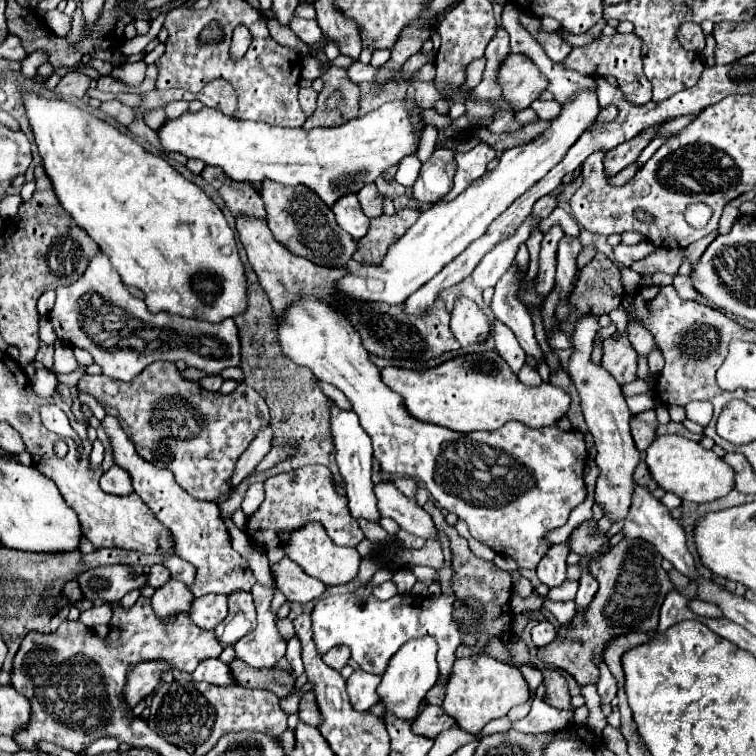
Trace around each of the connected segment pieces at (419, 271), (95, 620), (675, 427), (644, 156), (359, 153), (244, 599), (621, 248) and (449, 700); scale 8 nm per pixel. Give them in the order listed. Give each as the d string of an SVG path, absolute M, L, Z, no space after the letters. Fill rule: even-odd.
M579 90L571 96L569 102L561 104L559 116L551 120L551 126L539 134L535 140L525 142L521 146L509 148L503 152L495 170L485 172L477 178L467 190L463 190L451 202L437 202L429 210L421 212L419 220L407 230L403 238L399 238L387 252L385 260L379 266L359 264L355 260L349 262L349 274L337 282L339 290L345 296L361 298L361 300L379 300L387 304L401 304L411 296L411 292L419 290L431 276L443 270L453 258L457 258L473 240L483 236L487 226L511 206L523 192L527 192L535 182L539 182L575 144L575 140L595 122L599 114L597 92L595 90Z
M101 604L101 606L93 606L85 612L81 612L81 618L79 618L87 628L95 628L95 626L101 626L101 624L109 624L111 620L111 604Z
M669 422L667 426L659 426L657 434L679 434L679 436L685 436L685 438L697 440L697 442L703 438L701 434L693 434L693 432L689 432L687 428L683 428L683 424L675 424L675 422Z
M653 138L653 140L651 140L651 142L641 150L641 154L639 154L639 158L637 158L637 166L641 168L641 166L649 160L649 156L651 156L651 154L661 146L661 144L663 144L663 142L661 142L661 138Z
M393 100L363 118L349 120L347 124L305 132L303 128L239 122L219 110L203 108L197 114L185 112L177 120L167 120L159 130L159 138L165 150L181 152L187 158L199 158L209 166L217 166L231 180L273 180L285 186L303 184L331 208L339 198L357 194L365 184L375 182L383 172L419 150L419 140L427 126L423 112L425 108L419 102L409 106L405 100ZM413 108L419 112L419 130L415 130L413 124Z
M235 592L229 596L229 618L227 622L237 614L237 612L243 612L245 618L251 622L251 628L255 628L255 606L253 606L253 598L249 592Z
M643 240L643 242L635 244L635 246L619 244L619 246L615 246L615 260L621 262L623 266L631 266L633 262L643 260L645 256L649 256L653 250L655 250L655 246L649 240Z
M469 656L455 660L451 680L447 684L447 694L443 702L443 710L469 734L479 734L489 720L503 718L513 706L519 706L529 700L527 684L519 670L509 664L503 664L495 658L485 656Z

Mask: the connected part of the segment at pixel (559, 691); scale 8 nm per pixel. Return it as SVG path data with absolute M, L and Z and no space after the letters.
M533 666L533 668L539 668L541 674L543 674L543 682L545 682L545 688L547 688L545 702L551 704L557 710L573 710L565 676L561 672L555 672L555 670L549 670L549 668L543 668L543 666Z

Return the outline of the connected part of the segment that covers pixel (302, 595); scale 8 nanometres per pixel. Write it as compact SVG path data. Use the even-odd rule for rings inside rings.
M283 558L279 564L275 564L273 572L277 588L287 596L289 602L307 604L321 598L321 594L327 590L321 580L305 574L303 568L289 558Z

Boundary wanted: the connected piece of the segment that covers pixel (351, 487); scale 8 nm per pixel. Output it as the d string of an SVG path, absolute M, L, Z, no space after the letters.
M331 406L331 432L333 432L333 442L337 448L337 464L341 470L341 476L345 480L345 490L349 498L349 512L355 520L363 518L369 522L379 522L379 510L377 510L377 500L373 494L373 482L371 482L371 458L373 458L373 448L371 448L371 438L367 432L361 428L359 418L355 412L345 412L339 410L337 406Z

